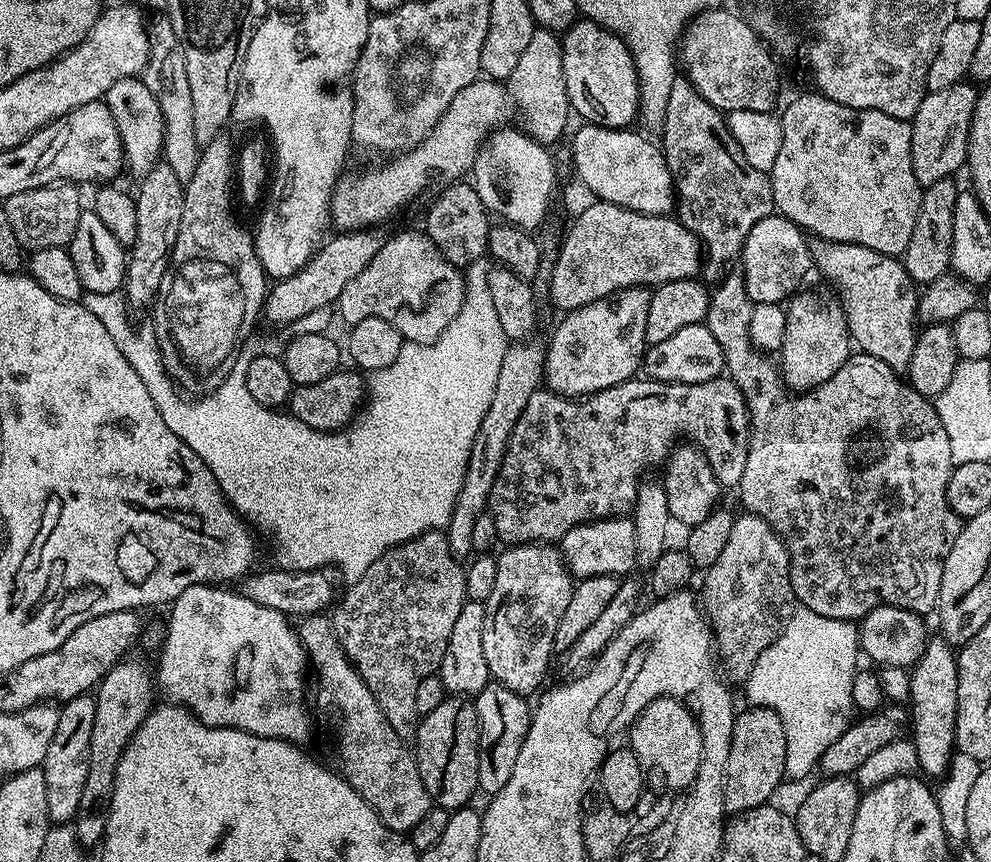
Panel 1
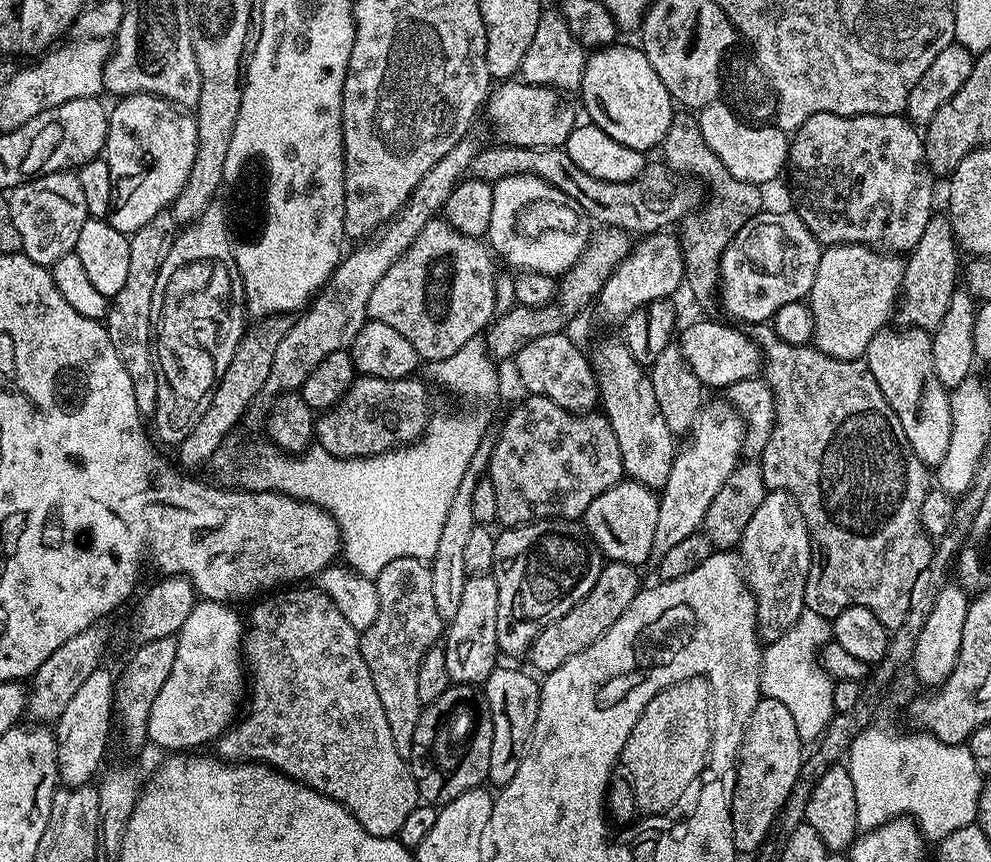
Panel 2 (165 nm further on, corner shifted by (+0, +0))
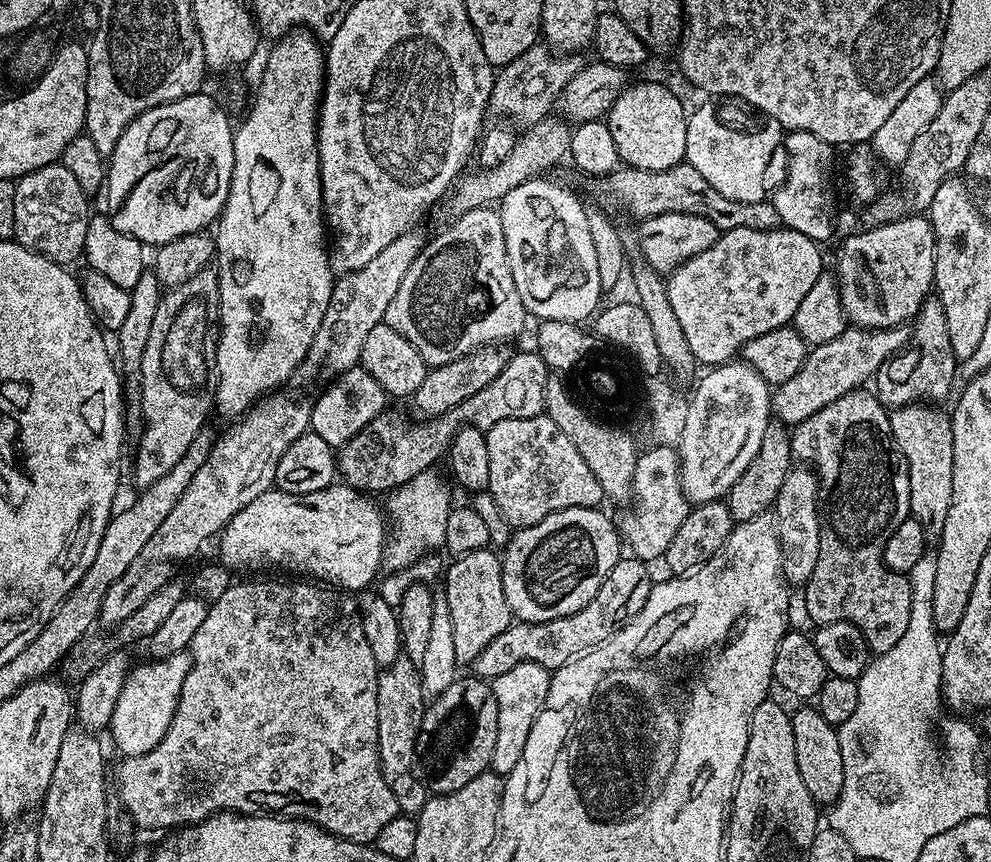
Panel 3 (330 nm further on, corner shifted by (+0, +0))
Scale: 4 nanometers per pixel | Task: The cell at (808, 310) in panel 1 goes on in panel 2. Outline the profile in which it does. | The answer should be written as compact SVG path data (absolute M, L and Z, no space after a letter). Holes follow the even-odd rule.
M833 244L820 254L818 270L814 274L814 286L809 290L806 303L812 310L814 334L812 344L822 354L839 360L858 360L867 353L870 338L885 327L892 316L892 307L897 307L898 297L904 283L905 261L899 255L869 248L866 244Z

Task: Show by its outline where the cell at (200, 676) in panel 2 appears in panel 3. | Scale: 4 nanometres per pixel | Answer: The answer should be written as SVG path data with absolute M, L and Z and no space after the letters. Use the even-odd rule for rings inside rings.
M182 651L170 654L170 658L152 658L149 661L149 664L135 665L128 681L122 686L122 694L118 694L118 706L114 706L110 733L117 750L121 752L120 756L124 758L146 754L162 742L180 702L190 656L187 651Z

